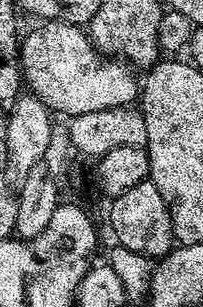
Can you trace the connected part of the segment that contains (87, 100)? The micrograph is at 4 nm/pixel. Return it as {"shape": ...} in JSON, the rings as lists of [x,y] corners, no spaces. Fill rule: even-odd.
{"shape":[[[44,21],[42,24],[37,25],[39,27],[36,30],[31,30],[22,35],[21,41],[19,43],[19,63],[23,69],[23,80],[26,86],[26,89],[30,93],[35,94],[39,99],[47,105],[48,110],[54,112],[56,115],[67,114],[66,116],[74,116],[76,114],[84,114],[85,112],[101,112],[102,110],[111,110],[114,106],[131,106],[132,103],[140,97],[141,86],[137,81],[137,78],[134,78],[131,75],[132,67],[130,65],[124,64],[119,60],[112,60],[96,50],[95,45],[91,43],[90,33],[82,25],[75,25],[73,23],[60,22],[60,21]]]}

